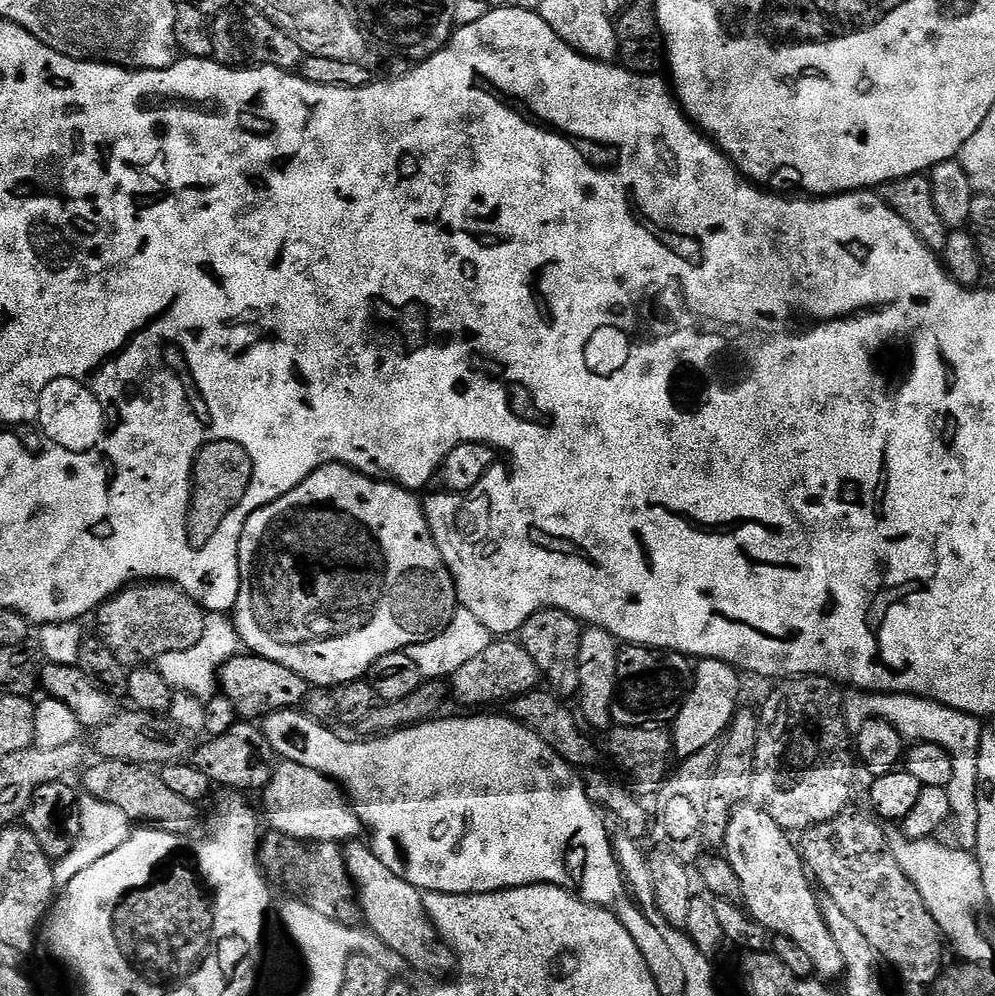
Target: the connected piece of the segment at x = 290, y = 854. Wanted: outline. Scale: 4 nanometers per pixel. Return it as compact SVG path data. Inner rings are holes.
M275 830L269 831L261 839L258 849L260 867L264 869L269 881L276 882L284 876L284 880L293 888L299 899L310 906L322 918L330 918L348 928L357 927L361 923L360 905L350 895L348 868L344 865L344 853L336 842L304 843L293 840Z

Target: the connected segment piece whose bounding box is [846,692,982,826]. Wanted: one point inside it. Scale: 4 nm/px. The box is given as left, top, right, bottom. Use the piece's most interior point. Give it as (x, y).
(918, 719)

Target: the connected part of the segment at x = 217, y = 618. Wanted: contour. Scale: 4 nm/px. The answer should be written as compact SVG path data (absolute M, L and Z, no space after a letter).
M210 612L205 615L202 638L190 646L190 650L178 650L174 654L162 654L154 661L154 667L170 682L177 692L188 692L199 700L209 700L218 694L218 677L220 667L241 651L240 636L236 633L236 625L225 613Z

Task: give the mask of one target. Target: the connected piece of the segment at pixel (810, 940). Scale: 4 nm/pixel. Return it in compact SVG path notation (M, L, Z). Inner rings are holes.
M747 802L732 810L722 852L728 857L730 866L734 866L734 874L738 874L743 907L761 929L794 941L802 950L802 954L810 958L817 977L840 976L846 968L846 962L842 954L838 954L838 946L834 946L834 938L830 938L826 922L822 918L820 896L814 887L813 877L808 871L808 865L804 863L801 849L797 845L795 848L792 840L793 837L785 832L782 826L778 826L778 822L774 822L774 818L766 814L766 810L759 808L755 802Z

